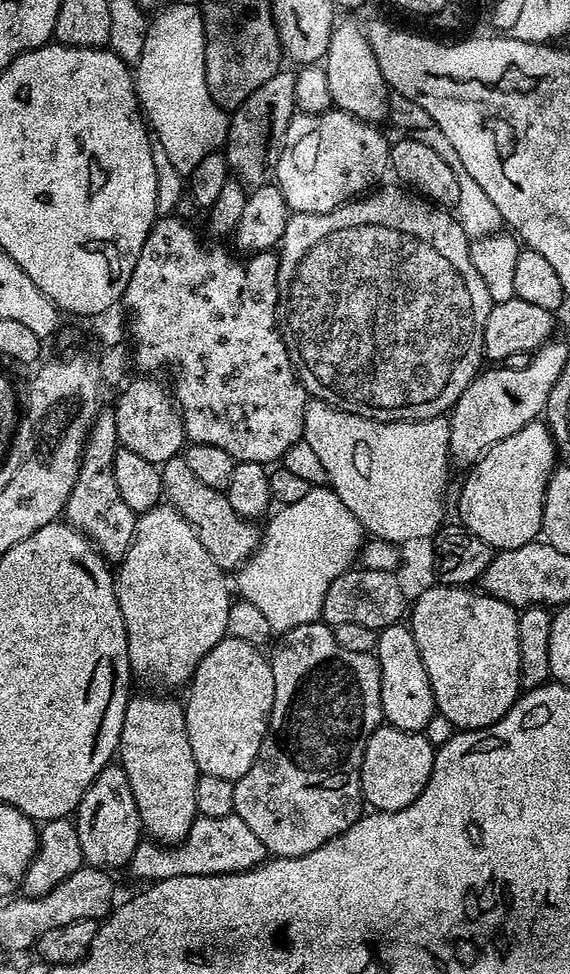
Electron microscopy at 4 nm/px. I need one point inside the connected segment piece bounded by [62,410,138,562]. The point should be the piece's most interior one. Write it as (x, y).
(95, 508)

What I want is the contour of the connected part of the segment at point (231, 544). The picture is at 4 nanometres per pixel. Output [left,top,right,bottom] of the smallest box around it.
[160,455,262,570]

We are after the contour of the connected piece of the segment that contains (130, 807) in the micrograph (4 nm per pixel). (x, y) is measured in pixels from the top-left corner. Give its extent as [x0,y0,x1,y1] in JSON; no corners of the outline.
[74,763,142,870]

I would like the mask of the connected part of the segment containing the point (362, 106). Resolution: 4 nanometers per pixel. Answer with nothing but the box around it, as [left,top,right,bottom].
[322,19,390,125]

